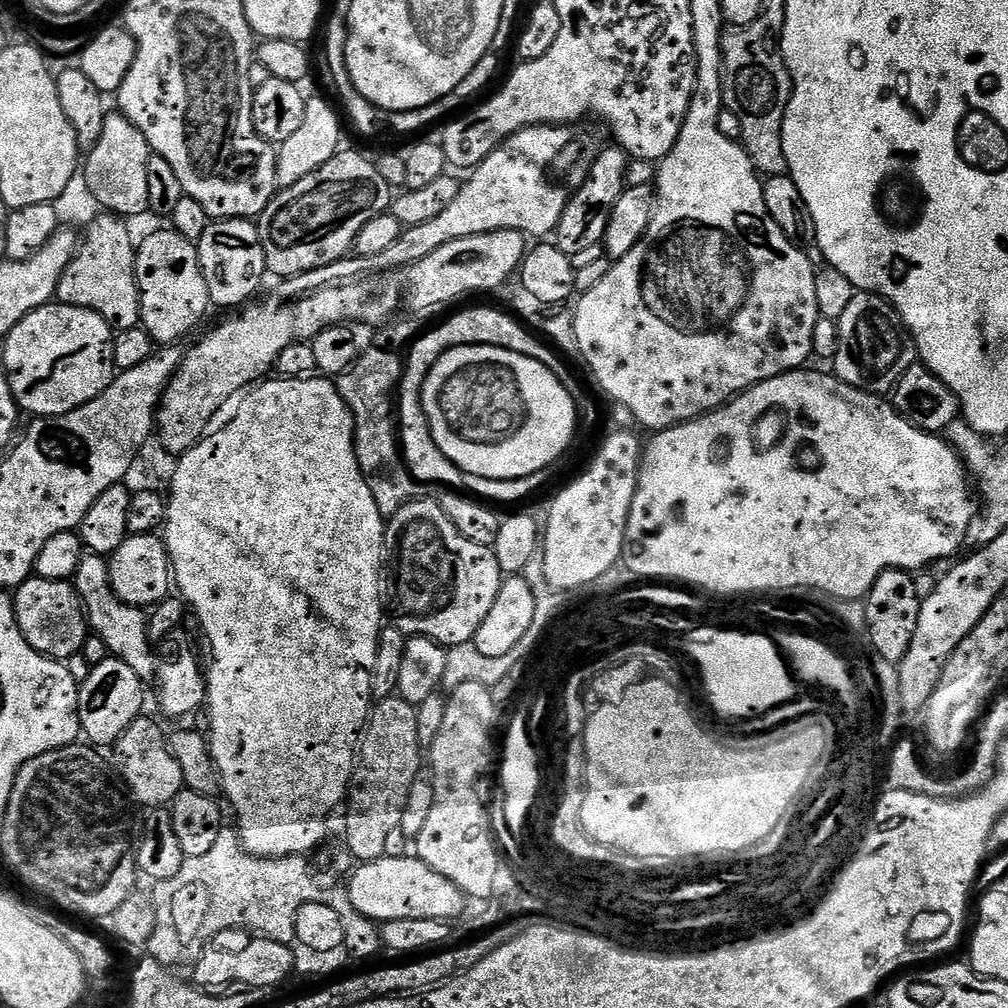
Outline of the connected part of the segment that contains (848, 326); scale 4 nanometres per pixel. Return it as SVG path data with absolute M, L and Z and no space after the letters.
M857 291L856 296L840 315L838 346L834 361L835 379L843 384L860 388L873 394L888 394L895 388L906 370L917 363L916 344L902 318L888 301L875 292Z

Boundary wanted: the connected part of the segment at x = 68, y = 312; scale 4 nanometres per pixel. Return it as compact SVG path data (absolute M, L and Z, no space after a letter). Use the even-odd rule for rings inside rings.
M49 302L38 310L26 314L3 337L4 356L2 362L8 371L8 385L14 394L17 405L36 418L61 416L75 408L81 408L86 402L98 398L112 384L118 375L114 358L114 330L98 314L85 308L75 308L69 304Z

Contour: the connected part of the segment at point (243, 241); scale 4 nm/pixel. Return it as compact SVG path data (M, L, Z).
M251 219L209 223L206 234L202 234L196 249L202 274L206 278L209 301L220 308L236 308L244 303L247 305L247 300L259 290L260 283L268 272L259 227Z

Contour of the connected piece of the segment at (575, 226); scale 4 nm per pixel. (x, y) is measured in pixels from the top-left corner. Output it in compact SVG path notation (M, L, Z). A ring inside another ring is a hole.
M601 147L594 166L590 166L586 182L569 196L566 210L562 210L562 218L554 233L554 243L556 248L568 257L579 254L590 246L601 246L605 243L614 202L618 202L618 198L629 183L630 157L623 148L611 147Z

